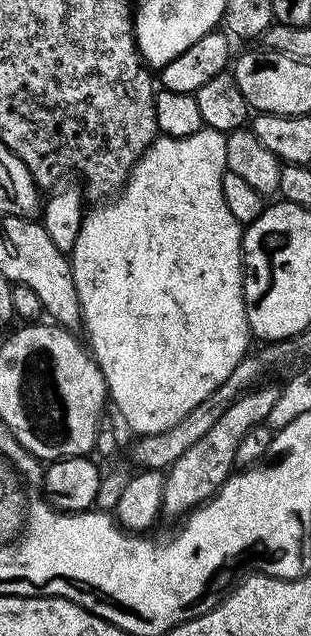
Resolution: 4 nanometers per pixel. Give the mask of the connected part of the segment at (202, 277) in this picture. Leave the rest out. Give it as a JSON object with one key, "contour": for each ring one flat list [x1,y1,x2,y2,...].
{"contour":[[203,129,179,139,174,139,171,135,162,135,155,139,154,144,138,158,138,163,130,170,130,176,126,178,126,184,122,186,121,191,109,201,95,206,98,208,91,215,89,212,83,218,80,237,76,237,72,266,76,293,80,297,82,306,82,327,87,335,85,338,106,382,109,402,118,410,119,417,134,430,135,436,164,433,172,429,172,425,176,425,180,417,192,413,192,409,196,409,196,405,200,405,200,401,204,401,204,397,208,397,212,389,221,385,228,377,228,373,232,373,232,369,236,369,236,365,251,350,252,336,242,292,244,227,236,221,236,217,232,217,224,201,222,178,225,172,226,135,223,132]]}

